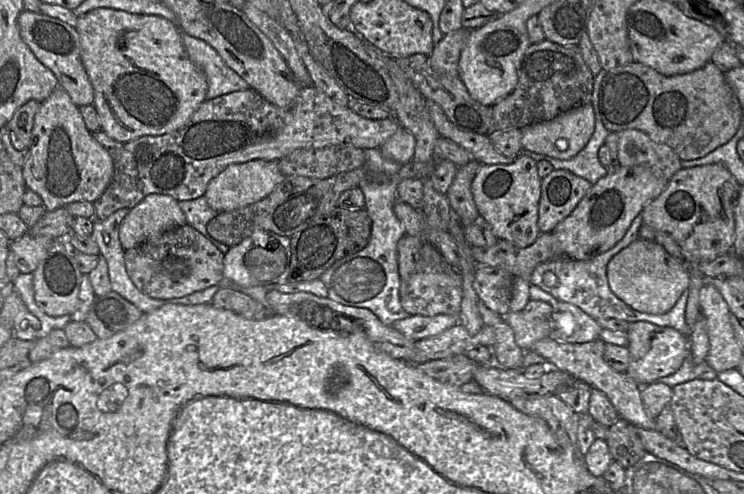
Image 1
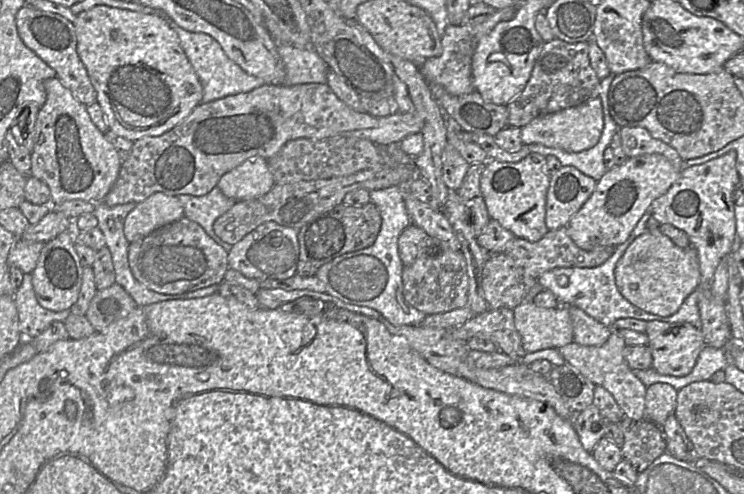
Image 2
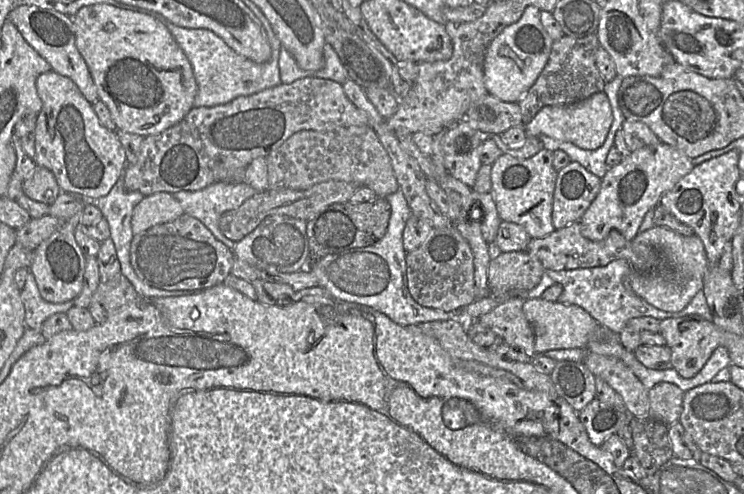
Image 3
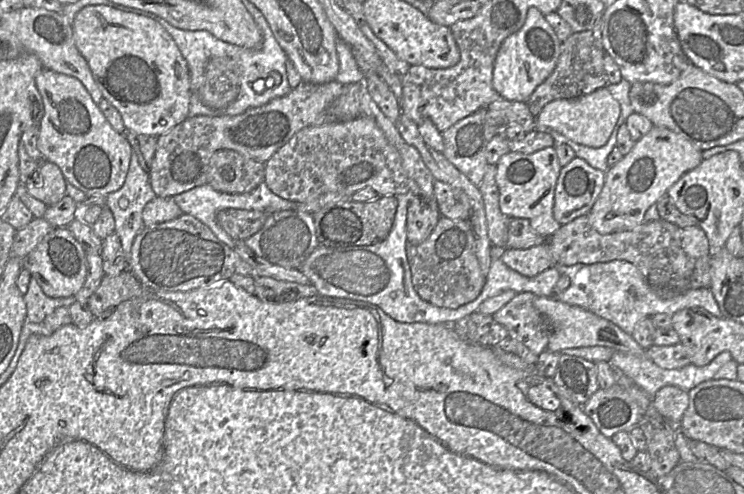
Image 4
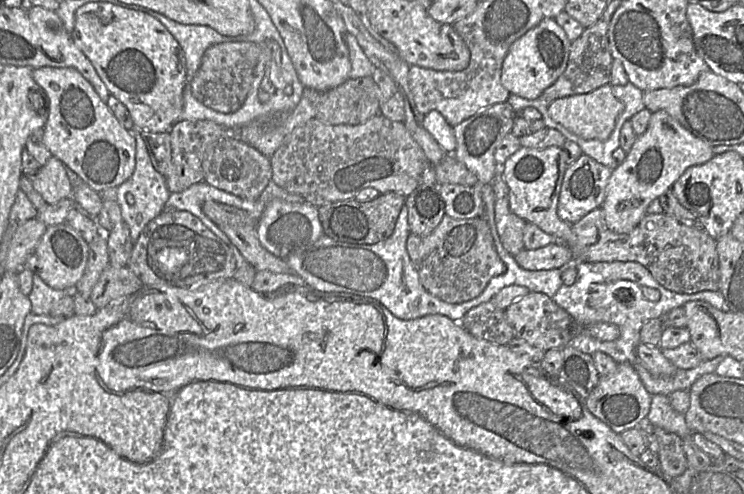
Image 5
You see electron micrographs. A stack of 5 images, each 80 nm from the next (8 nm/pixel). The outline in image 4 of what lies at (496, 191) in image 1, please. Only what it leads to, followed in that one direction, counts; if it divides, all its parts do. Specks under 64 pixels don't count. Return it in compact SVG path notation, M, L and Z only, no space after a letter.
M547 147L532 154L510 152L496 164L496 184L499 189L499 207L509 218L527 219L531 227L545 238L551 237L561 228L554 218L556 184L562 166L554 147Z

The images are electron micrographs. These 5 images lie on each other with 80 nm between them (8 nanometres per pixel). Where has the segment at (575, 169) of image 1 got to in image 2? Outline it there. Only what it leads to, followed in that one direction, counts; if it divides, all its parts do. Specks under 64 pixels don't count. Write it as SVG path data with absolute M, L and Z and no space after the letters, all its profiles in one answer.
M611 73L602 79L597 89L597 96L602 101L604 128L599 142L594 147L579 153L572 153L562 149L549 148L542 144L531 144L528 147L530 153L538 153L545 157L553 155L558 158L563 167L573 166L598 182L608 171L603 163L604 151L610 146L613 135L620 129L610 116L607 102L608 91L615 76Z

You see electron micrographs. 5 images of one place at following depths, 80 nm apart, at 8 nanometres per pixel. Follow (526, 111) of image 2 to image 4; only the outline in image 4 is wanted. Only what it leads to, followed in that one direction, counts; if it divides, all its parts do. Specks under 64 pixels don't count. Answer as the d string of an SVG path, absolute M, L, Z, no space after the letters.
M602 19L587 31L573 33L561 44L561 52L554 71L532 93L527 101L532 115L537 118L550 102L559 99L573 99L606 87L607 74L604 69L605 50L602 38Z

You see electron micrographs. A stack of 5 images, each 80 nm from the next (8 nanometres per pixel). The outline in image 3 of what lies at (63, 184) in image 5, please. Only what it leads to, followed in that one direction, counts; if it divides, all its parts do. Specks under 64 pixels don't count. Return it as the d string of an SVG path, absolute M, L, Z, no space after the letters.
M36 166L25 178L23 192L34 201L52 205L62 191L49 169Z

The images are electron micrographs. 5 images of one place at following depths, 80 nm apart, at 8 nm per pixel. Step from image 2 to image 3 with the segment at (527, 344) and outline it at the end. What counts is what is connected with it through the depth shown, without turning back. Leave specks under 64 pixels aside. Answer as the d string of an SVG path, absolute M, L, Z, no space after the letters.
M540 297L526 299L523 312L534 331L536 354L557 349L586 348L593 339L602 339L607 335L603 327L587 311L576 305L551 302Z

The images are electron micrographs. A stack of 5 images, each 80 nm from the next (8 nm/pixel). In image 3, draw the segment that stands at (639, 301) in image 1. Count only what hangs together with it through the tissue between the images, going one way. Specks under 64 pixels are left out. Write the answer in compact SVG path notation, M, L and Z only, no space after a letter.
M654 226L638 233L633 241L659 249L664 263L654 272L632 271L627 277L631 289L646 302L665 312L676 313L684 309L695 294L702 290L703 279L709 268L702 240L695 234L683 236L668 228Z

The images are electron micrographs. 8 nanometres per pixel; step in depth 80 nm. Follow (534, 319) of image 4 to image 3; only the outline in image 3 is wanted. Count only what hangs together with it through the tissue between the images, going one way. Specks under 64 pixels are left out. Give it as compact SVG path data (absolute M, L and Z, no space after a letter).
M522 296L506 298L493 310L476 320L490 328L503 343L518 348L527 356L534 358L535 335L523 312L525 300Z

